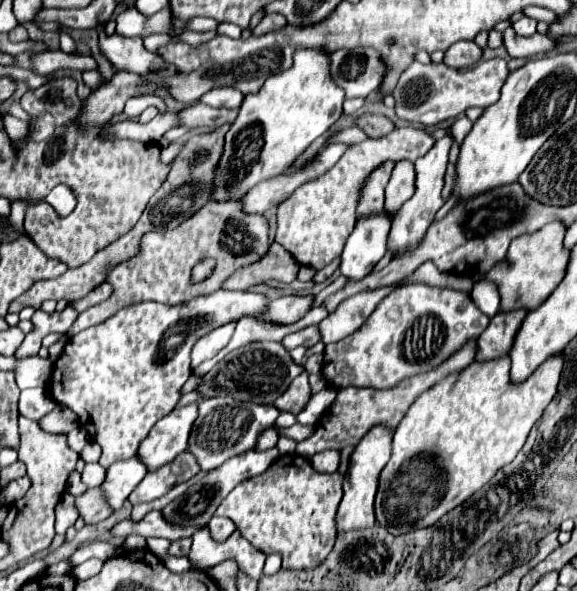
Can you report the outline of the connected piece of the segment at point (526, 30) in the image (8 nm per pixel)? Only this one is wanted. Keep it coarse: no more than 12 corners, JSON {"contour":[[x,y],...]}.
{"contour":[[519,19],[513,23],[515,33],[523,37],[535,35],[537,21]]}

